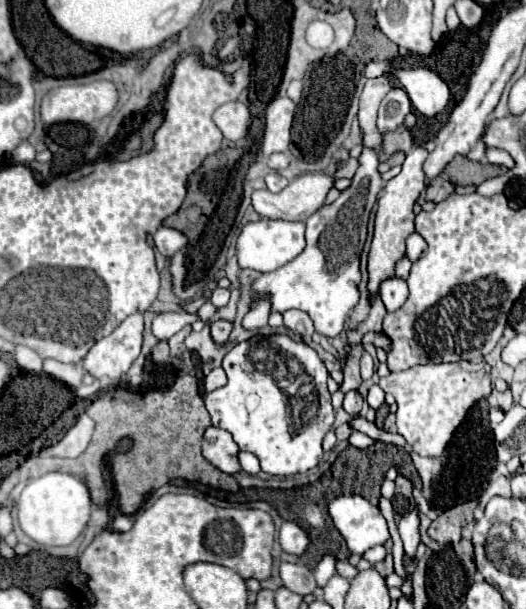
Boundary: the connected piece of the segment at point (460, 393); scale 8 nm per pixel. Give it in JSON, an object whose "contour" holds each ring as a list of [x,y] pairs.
{"contour":[[[469,360],[419,364],[403,372],[391,372],[387,378],[379,380],[379,386],[385,392],[391,392],[397,400],[397,432],[415,454],[425,458],[441,456],[459,424],[467,418],[467,412],[479,400],[489,398],[493,390],[491,366],[485,360],[479,364]]]}

